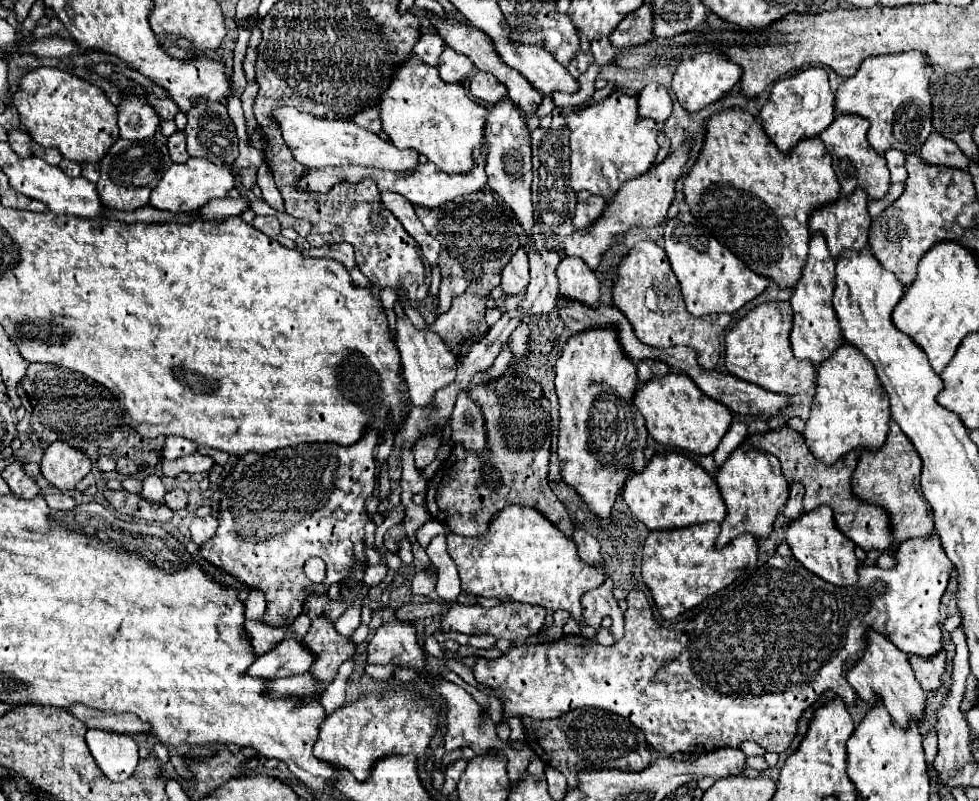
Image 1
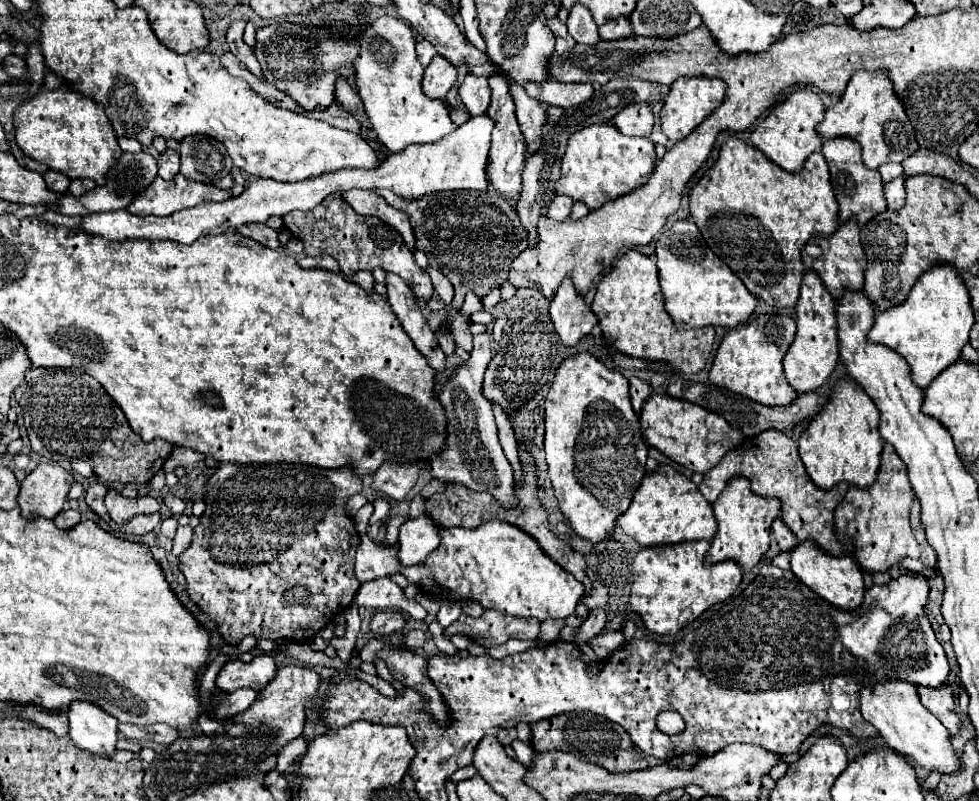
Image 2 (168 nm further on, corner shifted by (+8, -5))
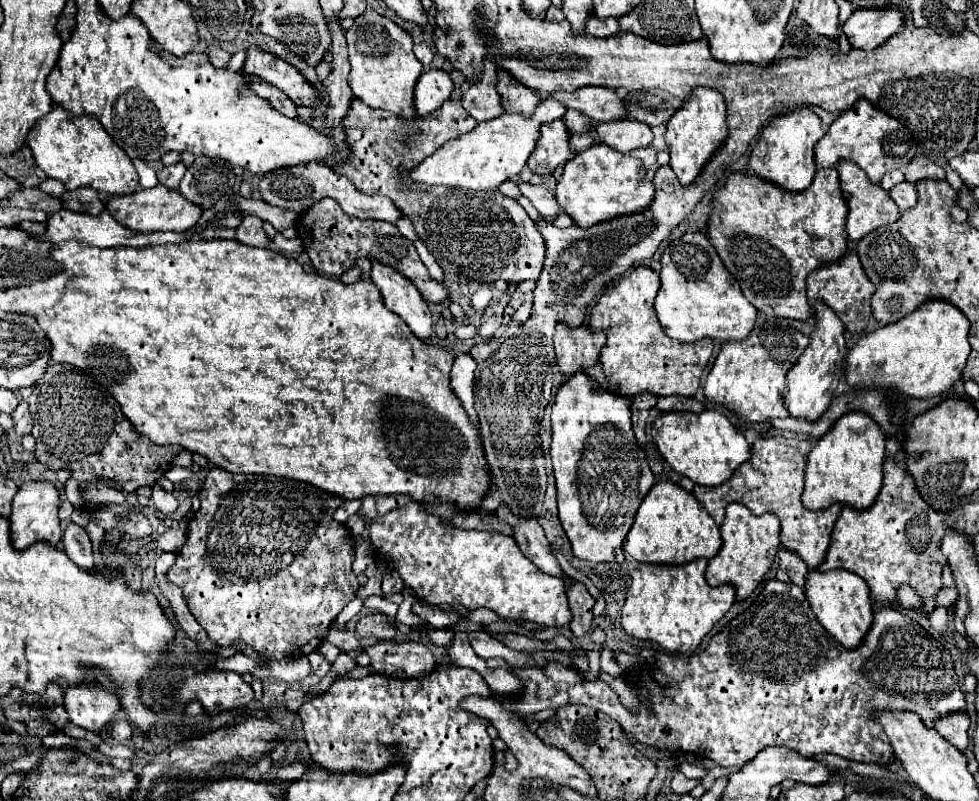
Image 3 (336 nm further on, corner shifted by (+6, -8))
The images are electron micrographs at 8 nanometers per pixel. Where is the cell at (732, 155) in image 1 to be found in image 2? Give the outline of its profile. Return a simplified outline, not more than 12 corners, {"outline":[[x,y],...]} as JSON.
{"outline":[[728,134],[690,190],[756,298],[798,302],[802,246],[840,226],[820,152],[800,174]]}

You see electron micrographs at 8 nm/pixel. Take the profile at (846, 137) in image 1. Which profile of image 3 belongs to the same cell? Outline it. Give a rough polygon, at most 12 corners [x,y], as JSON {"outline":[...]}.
{"outline":[[838,161],[848,205],[846,231],[856,243],[898,219],[888,191],[850,161]]}

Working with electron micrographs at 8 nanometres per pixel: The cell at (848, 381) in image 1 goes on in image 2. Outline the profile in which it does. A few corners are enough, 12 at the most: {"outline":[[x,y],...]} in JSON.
{"outline":[[854,380],[798,440],[810,480],[872,486],[880,416]]}

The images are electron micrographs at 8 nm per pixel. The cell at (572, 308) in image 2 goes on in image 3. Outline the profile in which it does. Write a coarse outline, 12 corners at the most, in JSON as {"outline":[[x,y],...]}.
{"outline":[[556,325],[556,363],[564,375],[594,365],[606,341],[588,325]]}

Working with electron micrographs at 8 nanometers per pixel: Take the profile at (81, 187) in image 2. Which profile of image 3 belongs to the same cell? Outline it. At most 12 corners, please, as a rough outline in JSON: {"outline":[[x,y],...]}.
{"outline":[[92,187],[66,191],[66,209],[98,215],[104,209],[100,193]]}

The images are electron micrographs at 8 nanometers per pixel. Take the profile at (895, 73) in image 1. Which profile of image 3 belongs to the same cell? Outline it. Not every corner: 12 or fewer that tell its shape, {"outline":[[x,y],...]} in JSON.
{"outline":[[860,99],[814,147],[846,159],[878,183],[916,155],[912,133]]}

